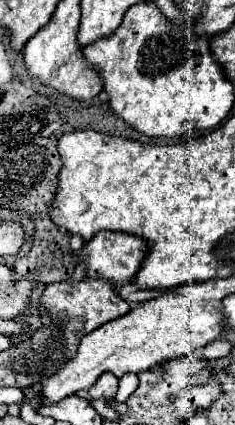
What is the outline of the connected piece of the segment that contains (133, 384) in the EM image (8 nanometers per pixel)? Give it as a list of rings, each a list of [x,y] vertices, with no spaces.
[[[133,372],[123,374],[123,376],[119,378],[119,390],[117,390],[115,400],[117,400],[117,402],[125,402],[125,400],[137,390],[137,384],[139,384],[137,374],[133,374]]]

